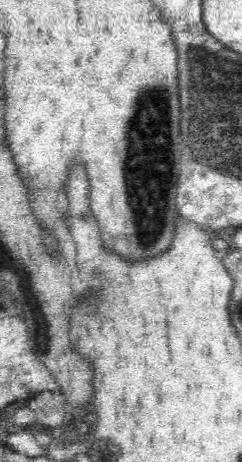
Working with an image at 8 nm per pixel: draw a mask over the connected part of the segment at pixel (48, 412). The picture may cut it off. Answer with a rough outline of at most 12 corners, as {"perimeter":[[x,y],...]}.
{"perimeter":[[43,391],[26,405],[55,428],[66,413],[64,394]]}

